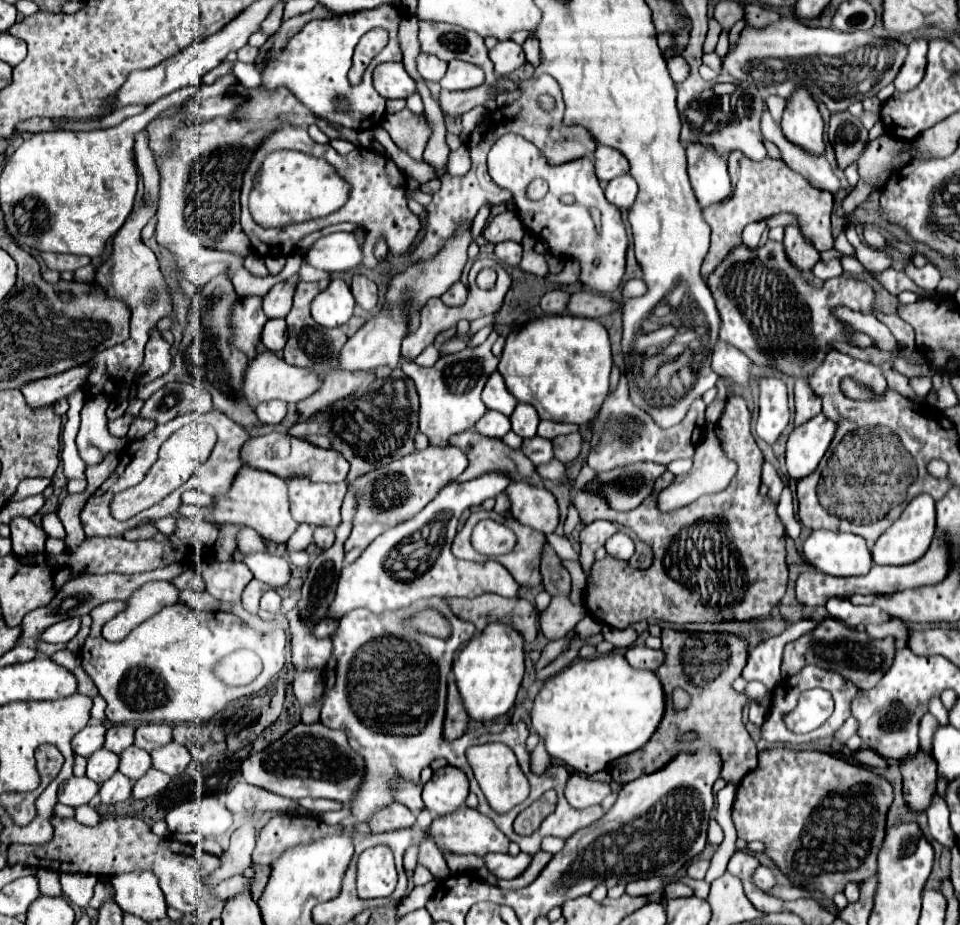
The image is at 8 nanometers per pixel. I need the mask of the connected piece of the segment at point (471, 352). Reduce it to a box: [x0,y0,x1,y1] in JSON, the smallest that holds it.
[401,331,499,447]

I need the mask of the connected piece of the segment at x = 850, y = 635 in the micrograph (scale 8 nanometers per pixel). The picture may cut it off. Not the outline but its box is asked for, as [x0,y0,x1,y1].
[781,617,895,689]

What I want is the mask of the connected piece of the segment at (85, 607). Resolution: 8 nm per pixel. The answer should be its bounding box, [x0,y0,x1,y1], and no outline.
[21,563,187,639]

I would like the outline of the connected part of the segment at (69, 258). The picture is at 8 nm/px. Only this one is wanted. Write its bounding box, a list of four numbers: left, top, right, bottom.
[41,253,91,271]

